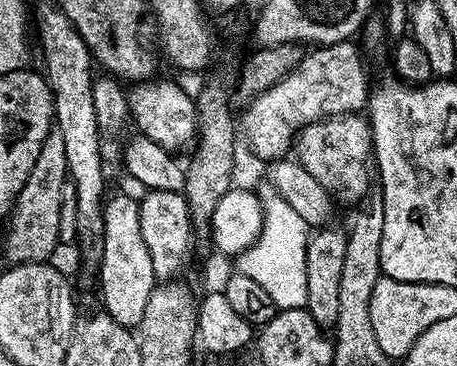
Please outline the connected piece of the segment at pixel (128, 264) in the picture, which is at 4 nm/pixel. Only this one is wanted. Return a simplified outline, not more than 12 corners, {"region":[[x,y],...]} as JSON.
{"region":[[138,199],[105,203],[103,310],[140,327],[155,285]]}

